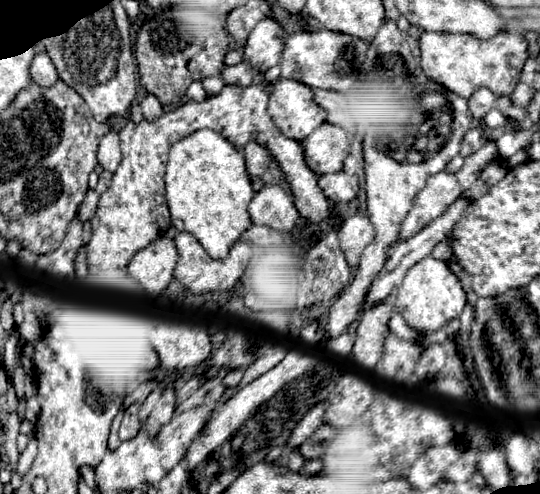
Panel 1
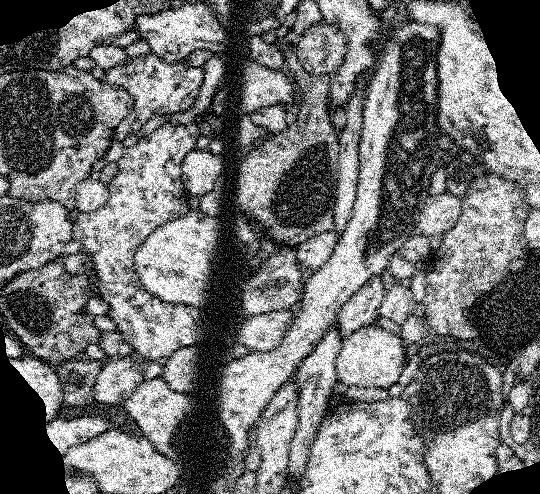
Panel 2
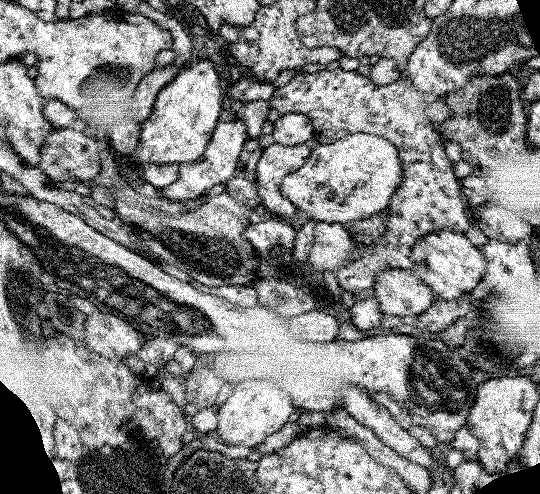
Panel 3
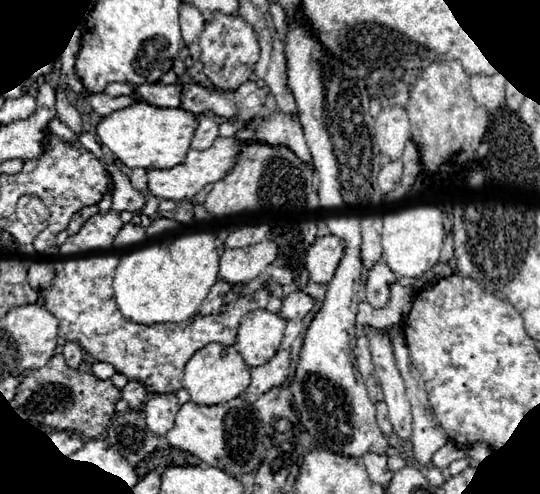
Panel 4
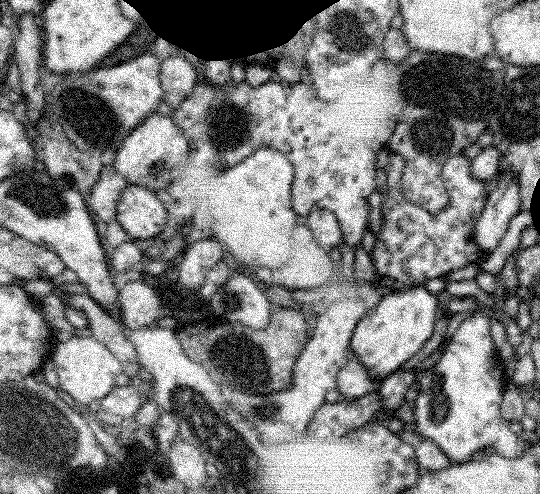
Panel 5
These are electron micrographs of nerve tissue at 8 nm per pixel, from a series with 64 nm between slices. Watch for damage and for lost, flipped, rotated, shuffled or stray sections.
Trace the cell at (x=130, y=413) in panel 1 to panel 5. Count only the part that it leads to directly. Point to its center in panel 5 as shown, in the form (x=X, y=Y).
(x=428, y=456)

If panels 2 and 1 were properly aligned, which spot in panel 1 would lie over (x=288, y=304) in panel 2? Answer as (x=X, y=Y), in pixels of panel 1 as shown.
(x=341, y=273)

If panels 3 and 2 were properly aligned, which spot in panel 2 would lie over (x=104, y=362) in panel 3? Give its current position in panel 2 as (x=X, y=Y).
(x=460, y=221)

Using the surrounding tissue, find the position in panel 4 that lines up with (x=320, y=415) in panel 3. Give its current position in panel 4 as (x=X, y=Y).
(x=396, y=305)

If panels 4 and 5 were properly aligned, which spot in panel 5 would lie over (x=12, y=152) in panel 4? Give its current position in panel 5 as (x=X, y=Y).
(x=481, y=224)

